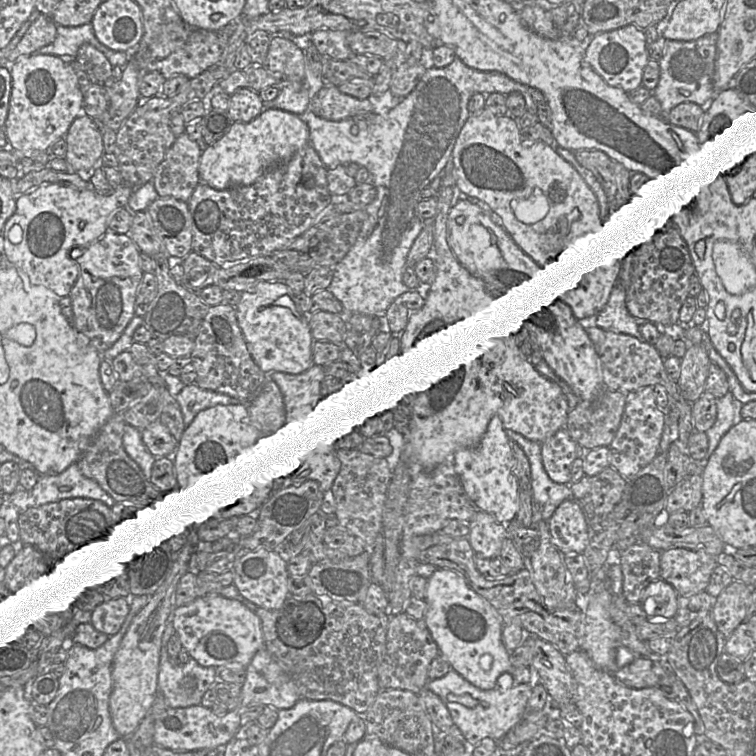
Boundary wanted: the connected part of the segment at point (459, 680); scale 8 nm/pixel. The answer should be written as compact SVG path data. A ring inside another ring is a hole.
M452 668L445 676L429 680L427 687L441 698L452 716L454 725L472 746L484 738L492 738L496 742L502 739L524 717L532 694L532 687L528 683L513 686L512 676L508 673L498 678L495 688L482 690Z

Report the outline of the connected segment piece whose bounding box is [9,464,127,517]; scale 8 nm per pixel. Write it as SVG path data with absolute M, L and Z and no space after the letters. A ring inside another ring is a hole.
M78 464L71 465L58 475L40 475L31 491L19 490L9 496L9 501L20 513L68 499L91 499L101 502L119 517L127 512L123 505L116 502L95 481L86 477Z

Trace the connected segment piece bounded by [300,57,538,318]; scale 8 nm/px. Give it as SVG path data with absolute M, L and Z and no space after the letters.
M458 57L444 68L433 66L428 69L414 90L386 115L366 113L341 121L326 120L311 109L300 115L309 127L310 143L328 170L353 162L365 167L374 178L376 197L365 208L366 220L356 244L348 257L333 270L332 283L328 289L342 304L346 315L363 314L384 318L390 305L409 291L403 282L403 274L410 250L425 227L418 216L418 204L432 182L445 175L458 135L469 117L468 104L471 97L476 93L488 95L495 92L504 95L521 94L528 112L538 115L536 102L529 93L528 86L499 72L483 72L470 68Z

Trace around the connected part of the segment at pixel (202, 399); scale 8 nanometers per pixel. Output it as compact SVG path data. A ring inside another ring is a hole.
M194 385L185 386L176 399L181 406L186 426L189 426L202 411L242 403L238 399Z

